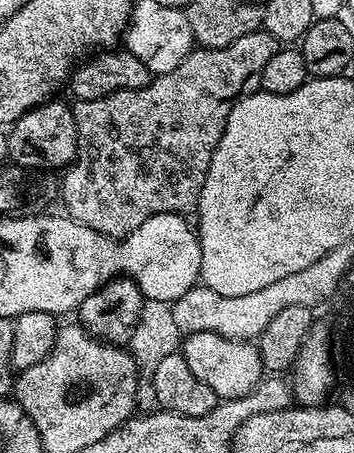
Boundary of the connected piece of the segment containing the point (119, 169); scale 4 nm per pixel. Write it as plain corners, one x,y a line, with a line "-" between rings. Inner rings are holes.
261,27
255,29
250,35
242,35
242,39
237,39
235,43
230,43
230,47
218,47
217,49
193,48
192,52
186,55
186,59
182,59
182,63
178,63
178,67
174,67
174,71
166,71
153,76
148,85
141,89
123,89
122,91
114,91
102,99
76,101
72,105
72,114
78,131
78,147
76,148
76,158
72,160
72,164
67,166
62,173
63,212
71,217
72,220
78,222
79,225
85,225
102,235
117,239
130,235
130,231
142,227
142,223
146,223
146,219
150,219
156,213
191,214
195,210
197,203
200,202
202,183
206,183
206,175
210,171
212,152
218,147
218,143
222,139
222,131
230,111
236,106
236,102
241,97
247,97
248,94
255,93
260,89
262,67
266,67
266,62
270,59
270,55
277,53
280,48
282,48
281,42
277,41
274,35
270,35

